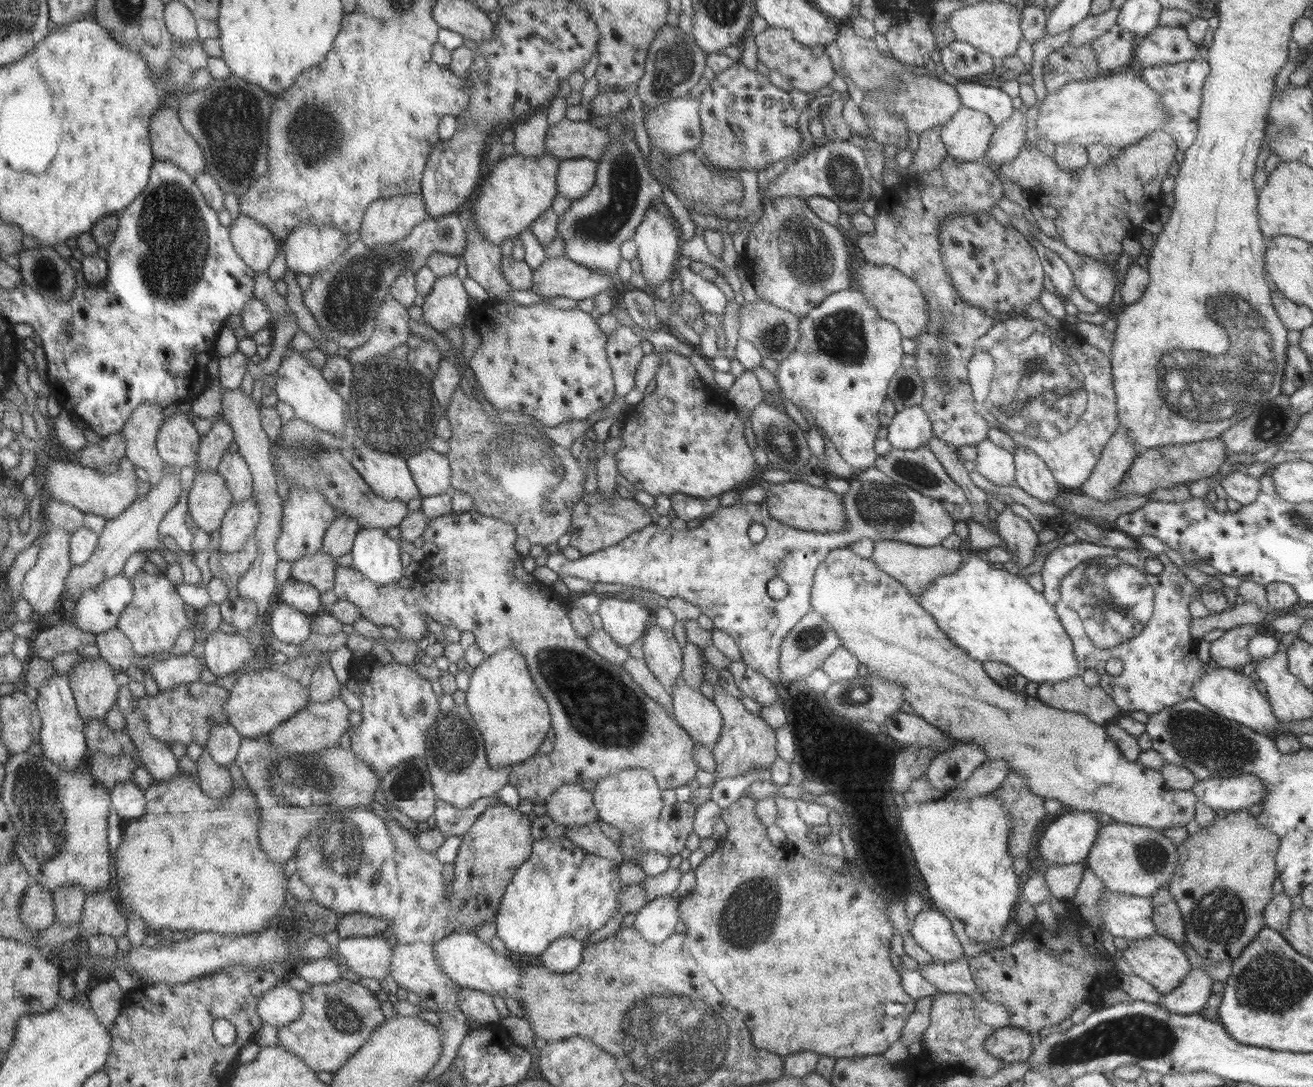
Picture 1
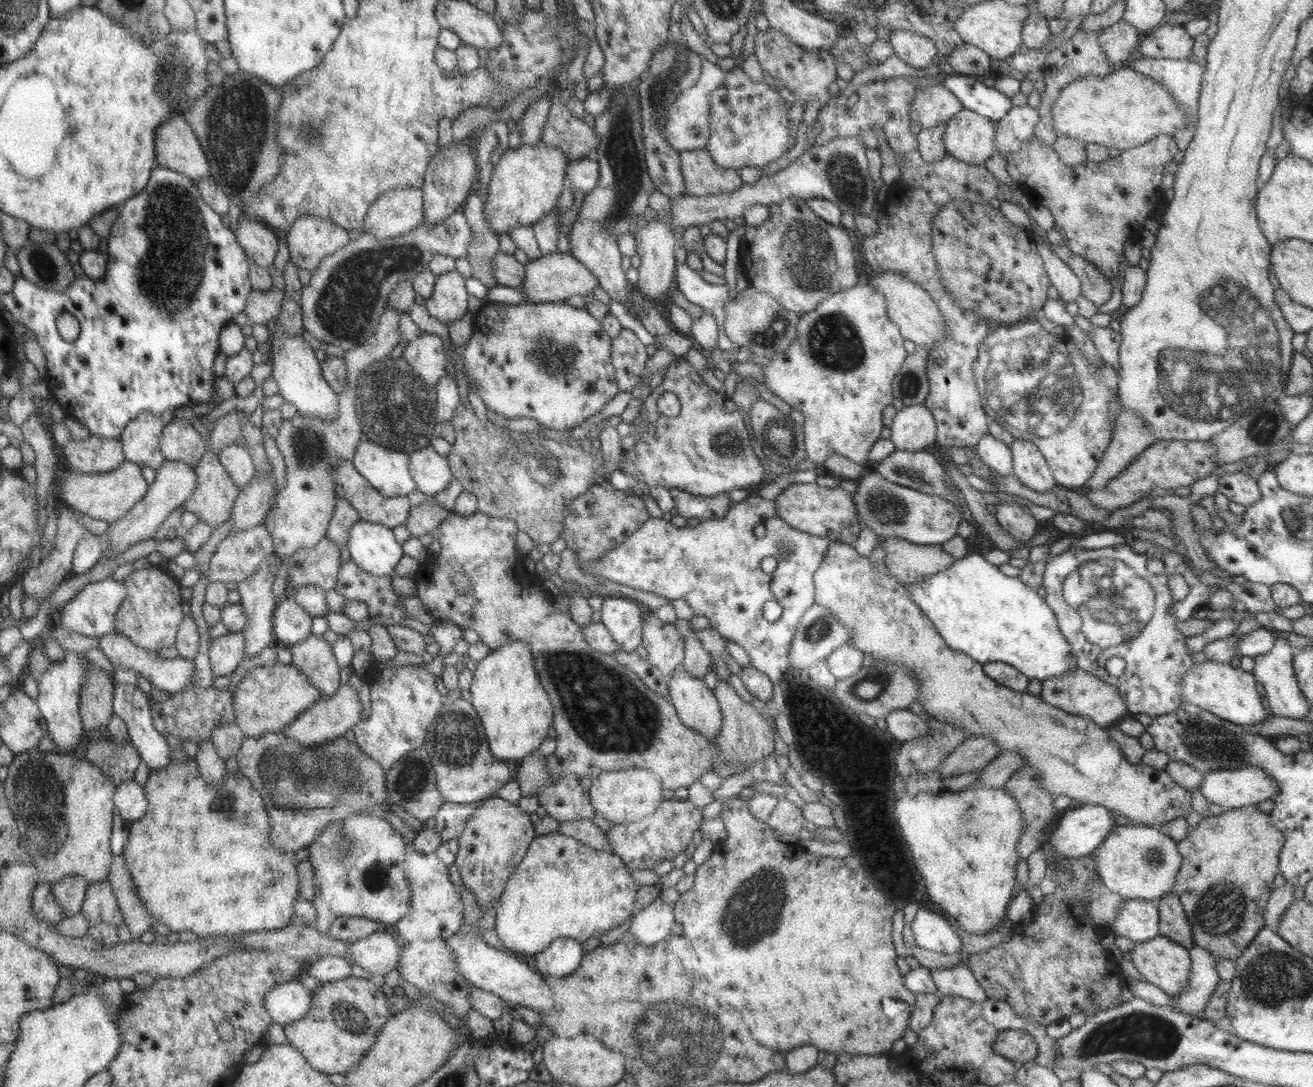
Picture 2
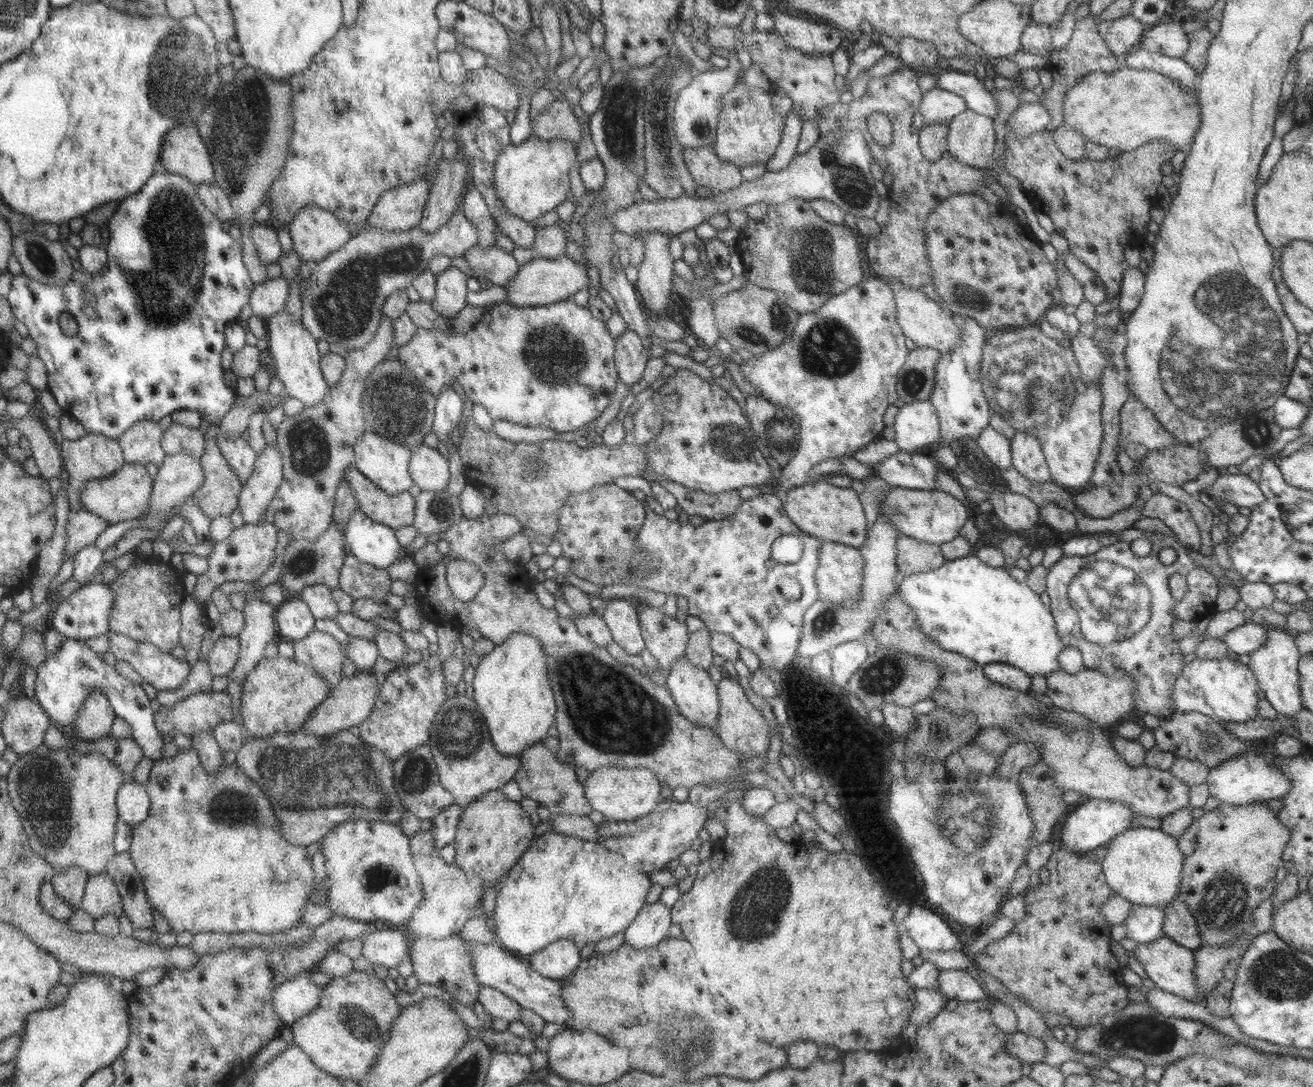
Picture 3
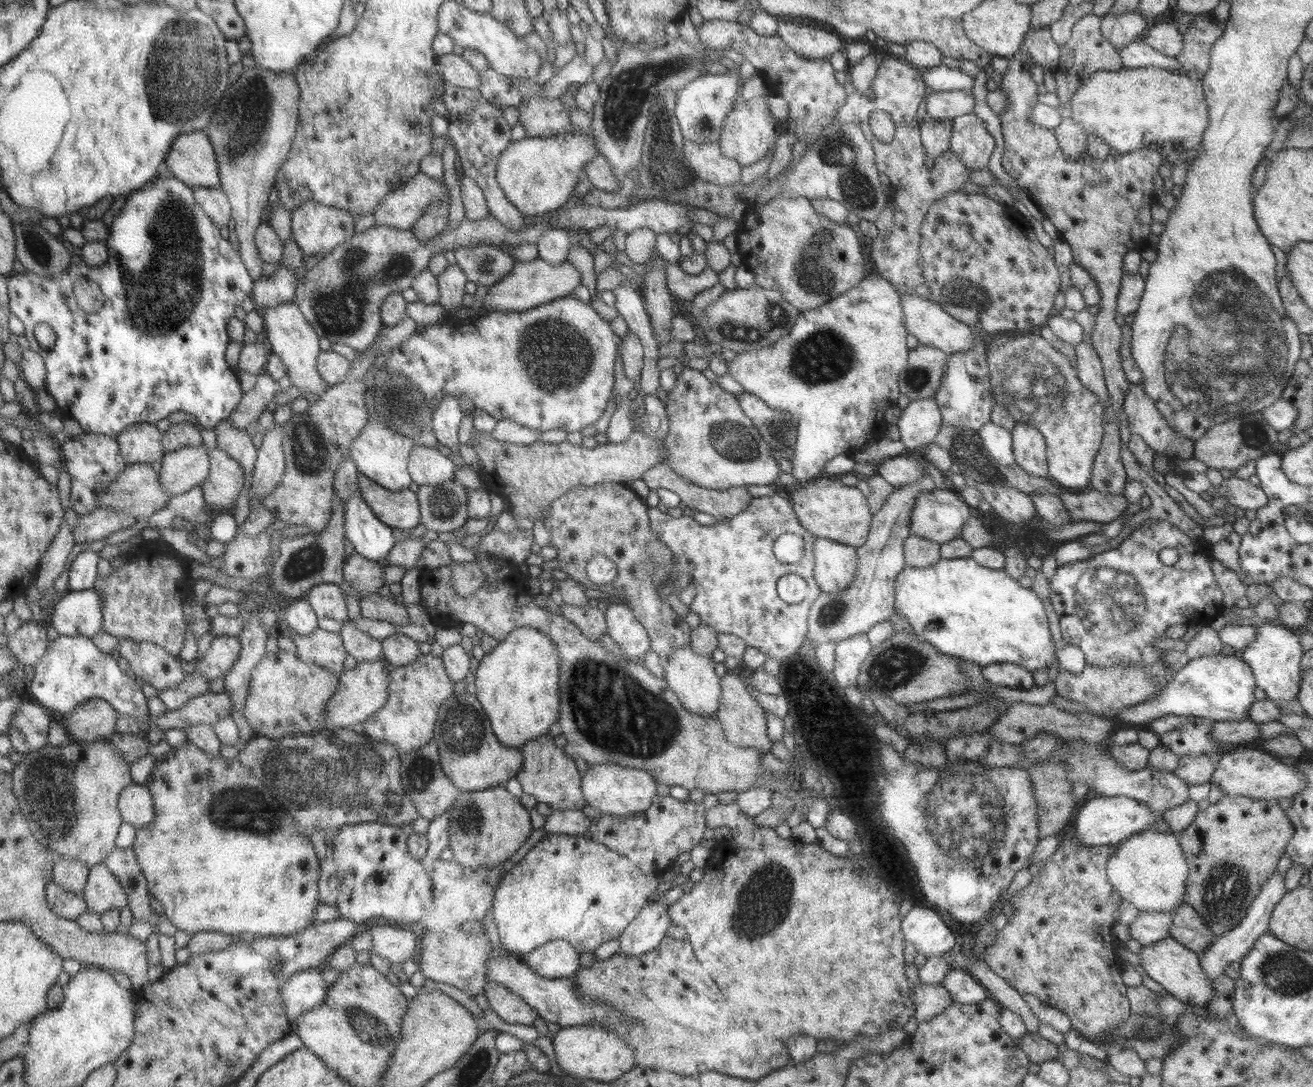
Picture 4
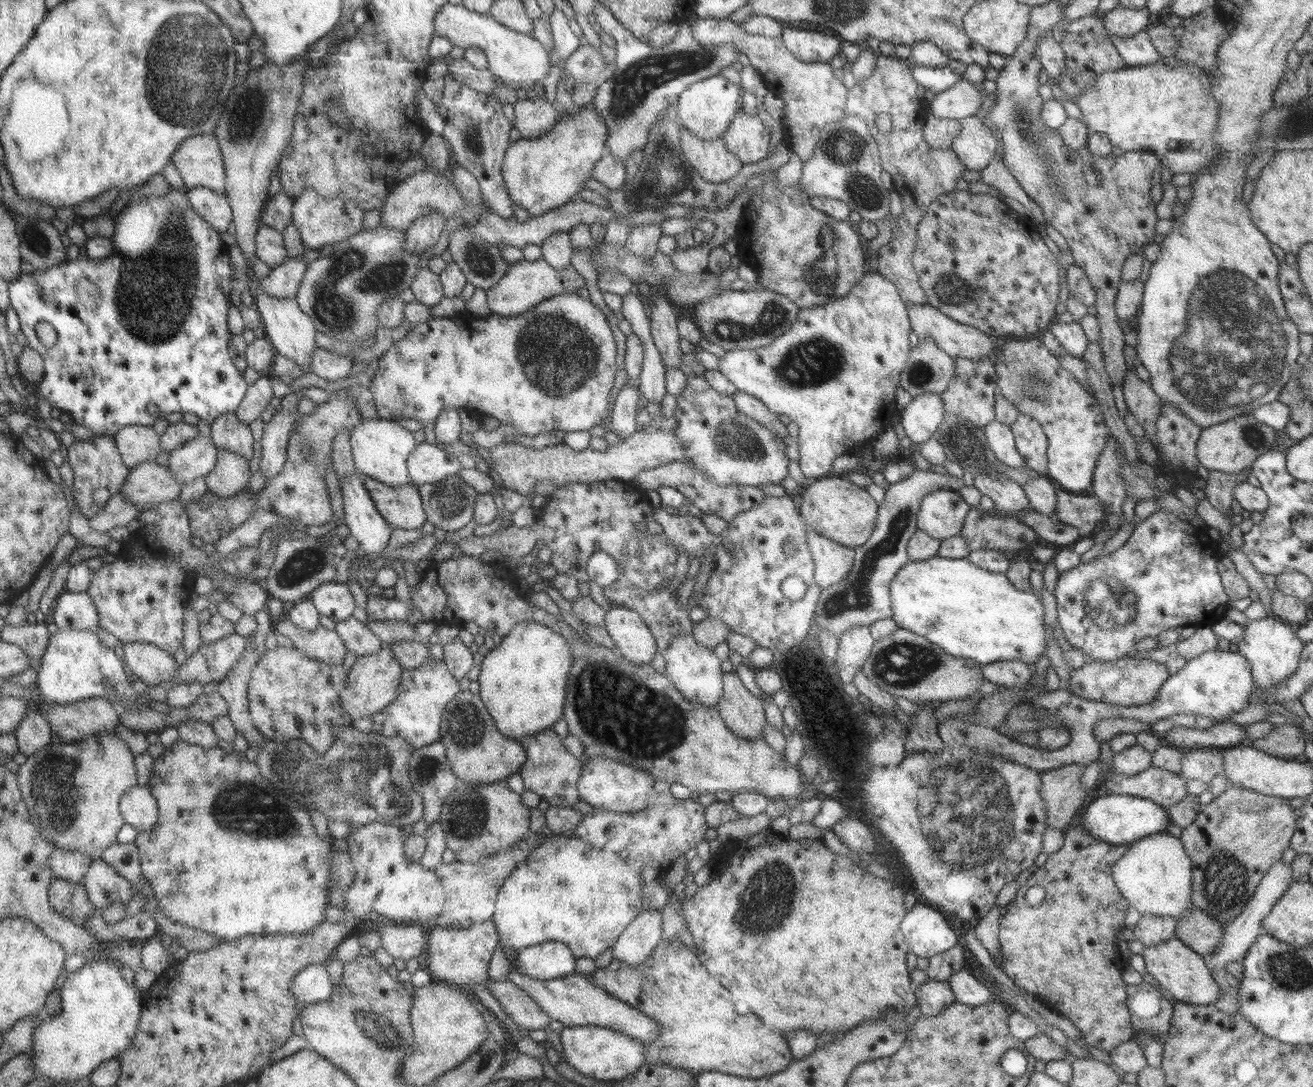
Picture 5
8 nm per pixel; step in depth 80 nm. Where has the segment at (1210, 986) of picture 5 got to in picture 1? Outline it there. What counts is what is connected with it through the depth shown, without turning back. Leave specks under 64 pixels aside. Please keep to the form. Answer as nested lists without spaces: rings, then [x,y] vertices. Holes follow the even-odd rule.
[[[1158,934],[1144,940],[1128,941],[1128,948],[1124,949],[1122,954],[1126,964],[1132,968],[1131,974],[1149,982],[1162,995],[1174,990],[1192,969],[1182,947]]]

